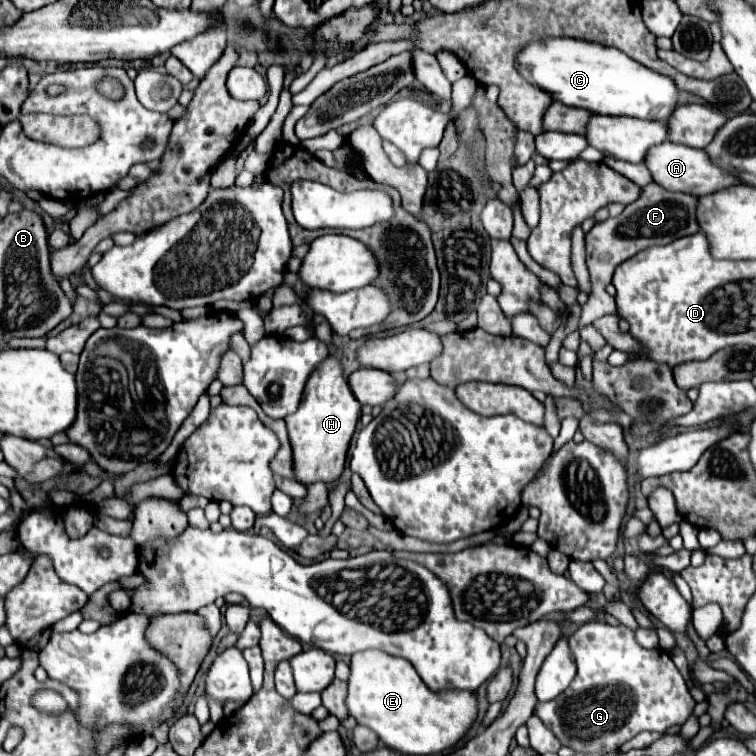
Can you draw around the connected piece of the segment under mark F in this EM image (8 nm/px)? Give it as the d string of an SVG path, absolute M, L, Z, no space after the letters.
M655 182L643 186L639 198L617 216L617 218L607 218L603 222L597 222L587 234L585 234L585 250L587 250L587 270L591 278L591 294L585 306L581 306L581 320L579 328L593 324L603 314L615 312L615 300L605 292L605 286L611 282L613 270L627 258L635 256L637 252L649 248L649 246L659 246L659 244L669 244L677 238L691 236L699 232L697 218L695 218L695 196L689 194L679 194L679 192L669 192L663 190L661 186L655 186Z

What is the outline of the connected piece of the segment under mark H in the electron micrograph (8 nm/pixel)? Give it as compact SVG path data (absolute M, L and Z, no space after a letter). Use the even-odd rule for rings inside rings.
M333 358L323 360L307 380L299 410L285 418L293 448L295 480L299 480L303 486L311 486L315 482L331 484L341 478L347 462L347 450L357 430L359 414L361 404L349 392L341 364Z

